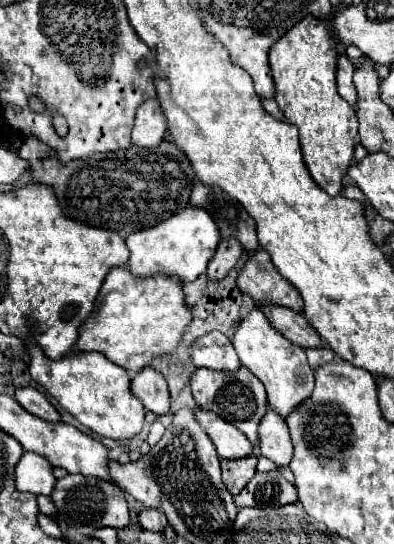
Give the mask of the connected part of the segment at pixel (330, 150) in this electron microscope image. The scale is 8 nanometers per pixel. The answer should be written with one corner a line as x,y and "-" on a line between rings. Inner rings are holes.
306,16
270,48
270,70
276,86
274,100
286,122
298,126
302,156
310,176
330,196
342,192
342,180
348,172
346,168
352,164
358,142
354,108
336,92
336,60
336,40
330,36
326,24
312,16

